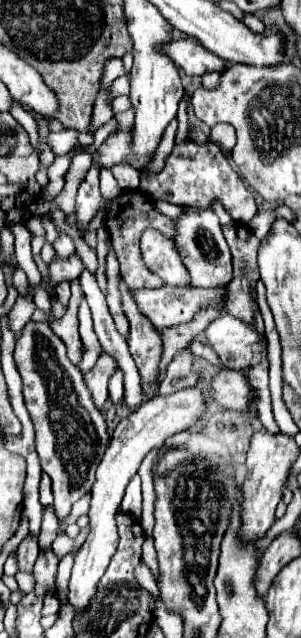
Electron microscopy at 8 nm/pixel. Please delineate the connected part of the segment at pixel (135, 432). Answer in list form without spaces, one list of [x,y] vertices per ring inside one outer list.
[[[186,388],[180,390],[176,394],[170,396],[156,396],[150,402],[142,404],[136,412],[132,412],[130,416],[126,416],[114,430],[112,442],[106,448],[106,454],[98,466],[96,472],[96,482],[92,486],[92,502],[90,502],[90,536],[84,542],[84,546],[76,552],[74,558],[74,568],[72,568],[72,576],[70,576],[70,594],[68,600],[74,608],[74,618],[84,614],[92,602],[92,596],[96,594],[96,586],[98,580],[104,574],[104,568],[108,568],[108,560],[112,560],[112,552],[116,552],[116,512],[118,506],[124,498],[124,490],[126,484],[130,482],[130,478],[138,472],[138,466],[142,464],[144,456],[152,450],[152,448],[162,448],[164,440],[188,430],[190,426],[194,426],[198,422],[198,418],[204,414],[206,404],[204,404],[204,394],[202,390],[196,388]]]

